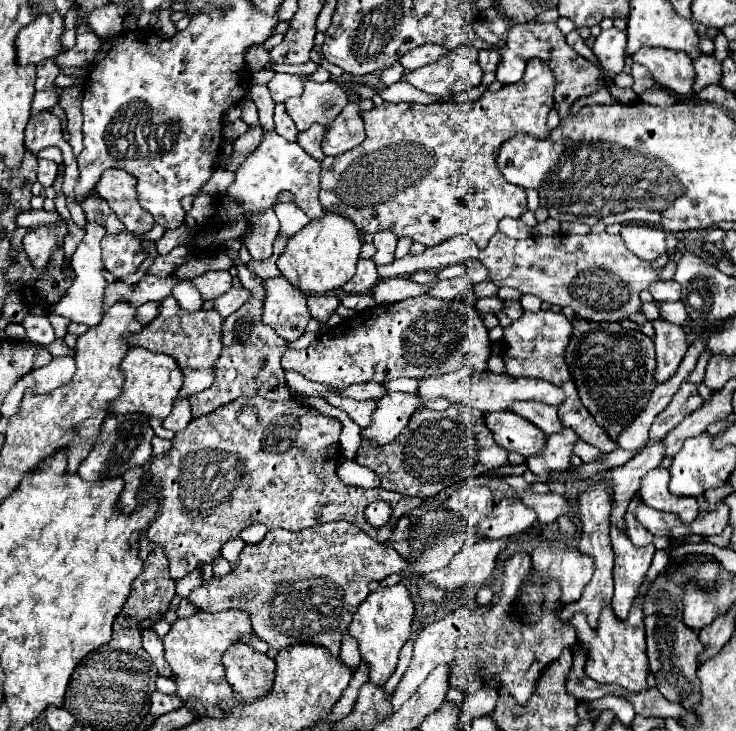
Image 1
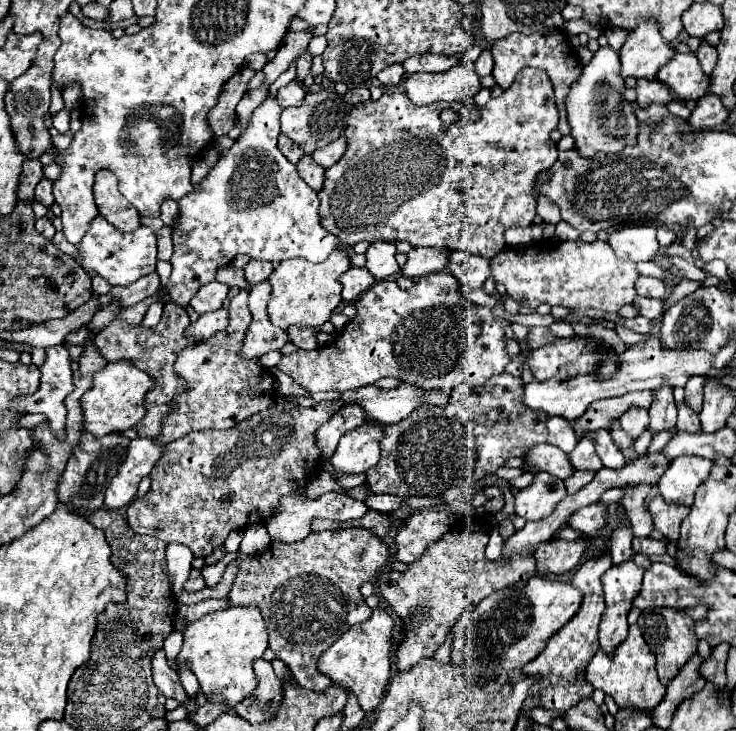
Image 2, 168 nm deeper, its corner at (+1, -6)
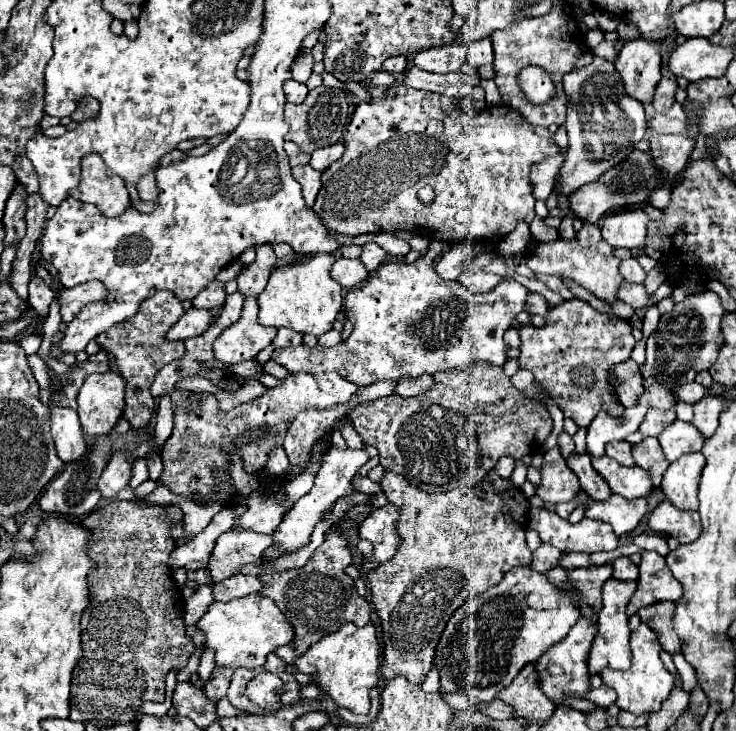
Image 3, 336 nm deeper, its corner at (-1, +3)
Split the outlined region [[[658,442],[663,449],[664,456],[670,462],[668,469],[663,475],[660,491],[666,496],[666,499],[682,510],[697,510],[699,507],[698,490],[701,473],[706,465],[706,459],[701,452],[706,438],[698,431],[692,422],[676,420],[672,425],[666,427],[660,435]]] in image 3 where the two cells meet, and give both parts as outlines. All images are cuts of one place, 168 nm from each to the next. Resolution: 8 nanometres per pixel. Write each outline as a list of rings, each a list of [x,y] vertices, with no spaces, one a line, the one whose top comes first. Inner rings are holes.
[[[679,420],[666,427],[657,439],[669,462],[676,461],[685,453],[701,452],[706,442],[706,438],[695,425],[692,425],[692,422]]]
[[[702,452],[685,453],[670,462],[659,490],[676,508],[697,510],[699,481],[705,465],[706,459]]]

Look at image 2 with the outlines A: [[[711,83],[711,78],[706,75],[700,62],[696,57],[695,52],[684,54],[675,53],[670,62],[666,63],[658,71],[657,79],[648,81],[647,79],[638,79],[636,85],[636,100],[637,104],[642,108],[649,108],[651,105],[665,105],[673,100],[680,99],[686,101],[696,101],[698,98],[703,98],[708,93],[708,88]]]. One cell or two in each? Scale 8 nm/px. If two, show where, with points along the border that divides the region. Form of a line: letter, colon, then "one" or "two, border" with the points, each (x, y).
A: two, border (656, 80), (661, 81), (667, 86), (676, 97)

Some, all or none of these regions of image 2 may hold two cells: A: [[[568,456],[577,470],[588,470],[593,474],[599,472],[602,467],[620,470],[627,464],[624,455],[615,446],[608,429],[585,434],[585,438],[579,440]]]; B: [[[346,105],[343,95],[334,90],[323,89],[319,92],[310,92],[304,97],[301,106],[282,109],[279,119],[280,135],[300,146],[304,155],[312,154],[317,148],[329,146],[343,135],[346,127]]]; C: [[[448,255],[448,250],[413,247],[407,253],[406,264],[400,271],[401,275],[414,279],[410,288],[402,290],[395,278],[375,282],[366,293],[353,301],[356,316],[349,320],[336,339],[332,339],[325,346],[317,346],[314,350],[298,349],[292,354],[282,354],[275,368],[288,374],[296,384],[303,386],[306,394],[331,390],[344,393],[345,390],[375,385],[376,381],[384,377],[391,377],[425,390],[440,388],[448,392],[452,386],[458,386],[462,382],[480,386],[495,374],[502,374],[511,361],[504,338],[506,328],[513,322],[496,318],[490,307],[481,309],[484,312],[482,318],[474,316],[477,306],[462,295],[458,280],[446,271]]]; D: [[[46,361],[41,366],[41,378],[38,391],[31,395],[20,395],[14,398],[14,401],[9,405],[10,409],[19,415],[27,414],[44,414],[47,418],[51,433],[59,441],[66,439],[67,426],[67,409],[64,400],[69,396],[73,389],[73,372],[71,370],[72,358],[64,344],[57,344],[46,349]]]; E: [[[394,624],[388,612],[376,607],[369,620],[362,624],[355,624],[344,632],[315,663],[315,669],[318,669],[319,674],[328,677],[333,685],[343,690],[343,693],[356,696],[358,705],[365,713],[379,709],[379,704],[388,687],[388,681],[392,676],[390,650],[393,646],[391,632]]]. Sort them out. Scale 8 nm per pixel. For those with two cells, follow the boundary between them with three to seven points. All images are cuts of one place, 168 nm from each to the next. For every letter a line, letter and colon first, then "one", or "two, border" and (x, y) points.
A: two, border (592, 434), (595, 452), (603, 466)
B: one
C: two, border (445, 270), (432, 271), (419, 275), (414, 279)
D: one
E: one

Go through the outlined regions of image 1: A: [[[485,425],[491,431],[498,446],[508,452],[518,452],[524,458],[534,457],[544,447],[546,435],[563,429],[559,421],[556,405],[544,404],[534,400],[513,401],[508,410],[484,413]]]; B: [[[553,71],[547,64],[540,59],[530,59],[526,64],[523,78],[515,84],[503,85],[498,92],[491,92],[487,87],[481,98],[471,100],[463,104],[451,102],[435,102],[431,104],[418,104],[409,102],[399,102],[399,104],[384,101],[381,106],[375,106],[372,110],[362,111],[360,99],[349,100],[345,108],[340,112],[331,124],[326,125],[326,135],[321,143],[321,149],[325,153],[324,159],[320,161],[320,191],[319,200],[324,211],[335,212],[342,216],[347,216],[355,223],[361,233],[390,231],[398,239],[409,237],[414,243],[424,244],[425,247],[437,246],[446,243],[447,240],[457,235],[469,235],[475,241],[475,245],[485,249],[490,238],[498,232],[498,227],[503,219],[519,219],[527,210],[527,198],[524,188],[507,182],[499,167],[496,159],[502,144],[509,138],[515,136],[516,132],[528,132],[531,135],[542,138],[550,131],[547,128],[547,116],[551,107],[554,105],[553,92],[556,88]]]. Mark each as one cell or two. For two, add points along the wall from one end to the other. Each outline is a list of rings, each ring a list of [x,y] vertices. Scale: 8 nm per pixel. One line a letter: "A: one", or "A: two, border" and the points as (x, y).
A: two, border (507, 410), (524, 417), (546, 434)
B: two, border (362, 111), (360, 117), (365, 133), (362, 140), (337, 155), (325, 156)

